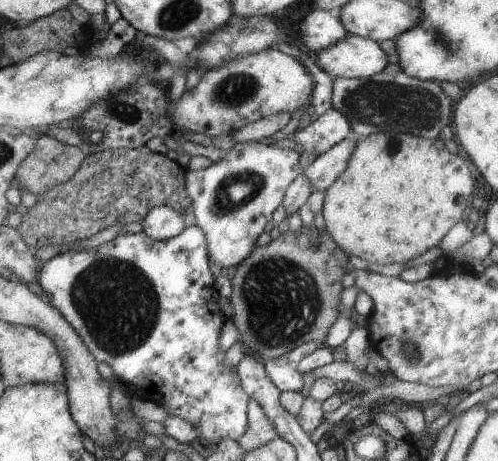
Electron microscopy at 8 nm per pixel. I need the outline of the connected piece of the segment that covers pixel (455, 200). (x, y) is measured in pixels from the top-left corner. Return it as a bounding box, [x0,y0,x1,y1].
[321,131,474,266]

